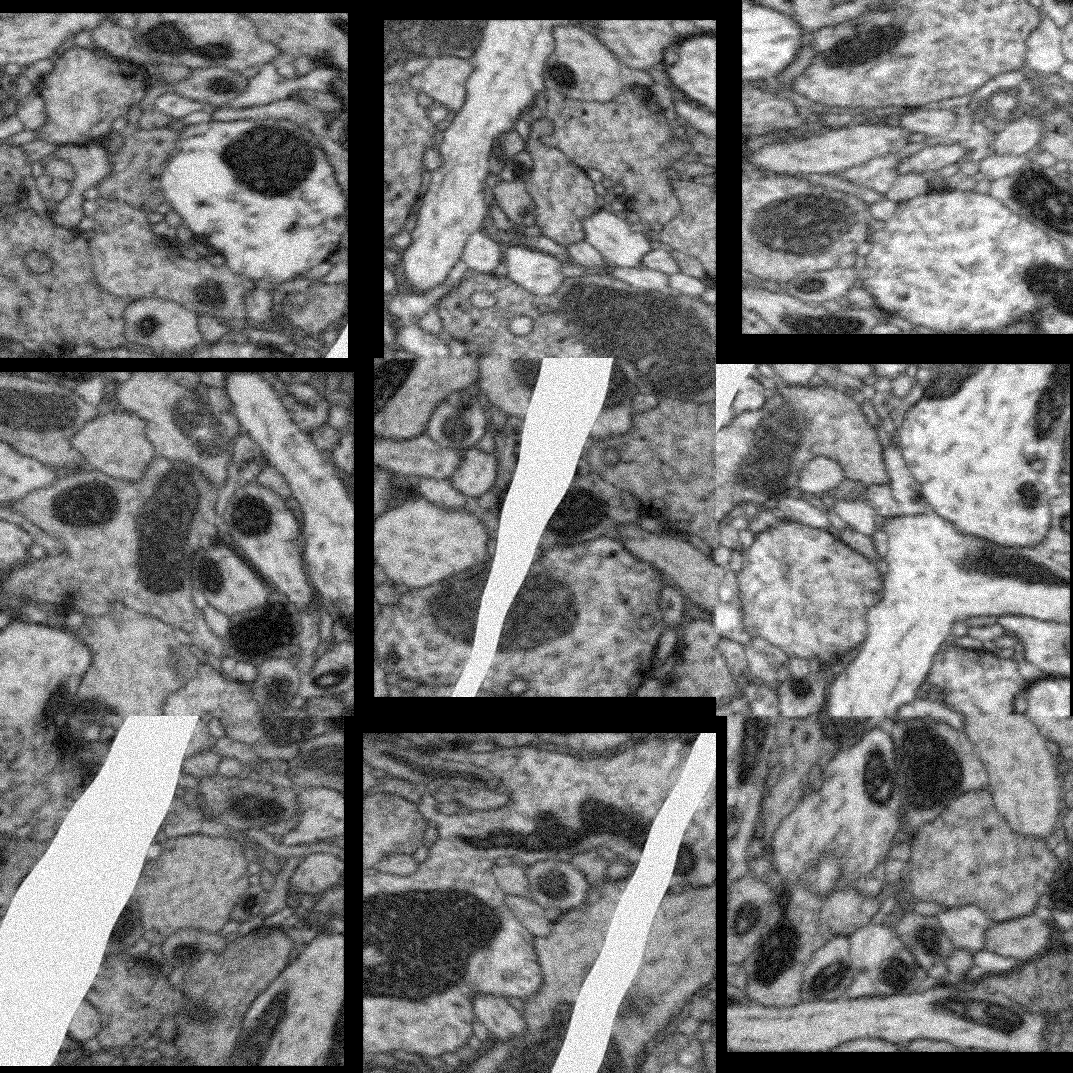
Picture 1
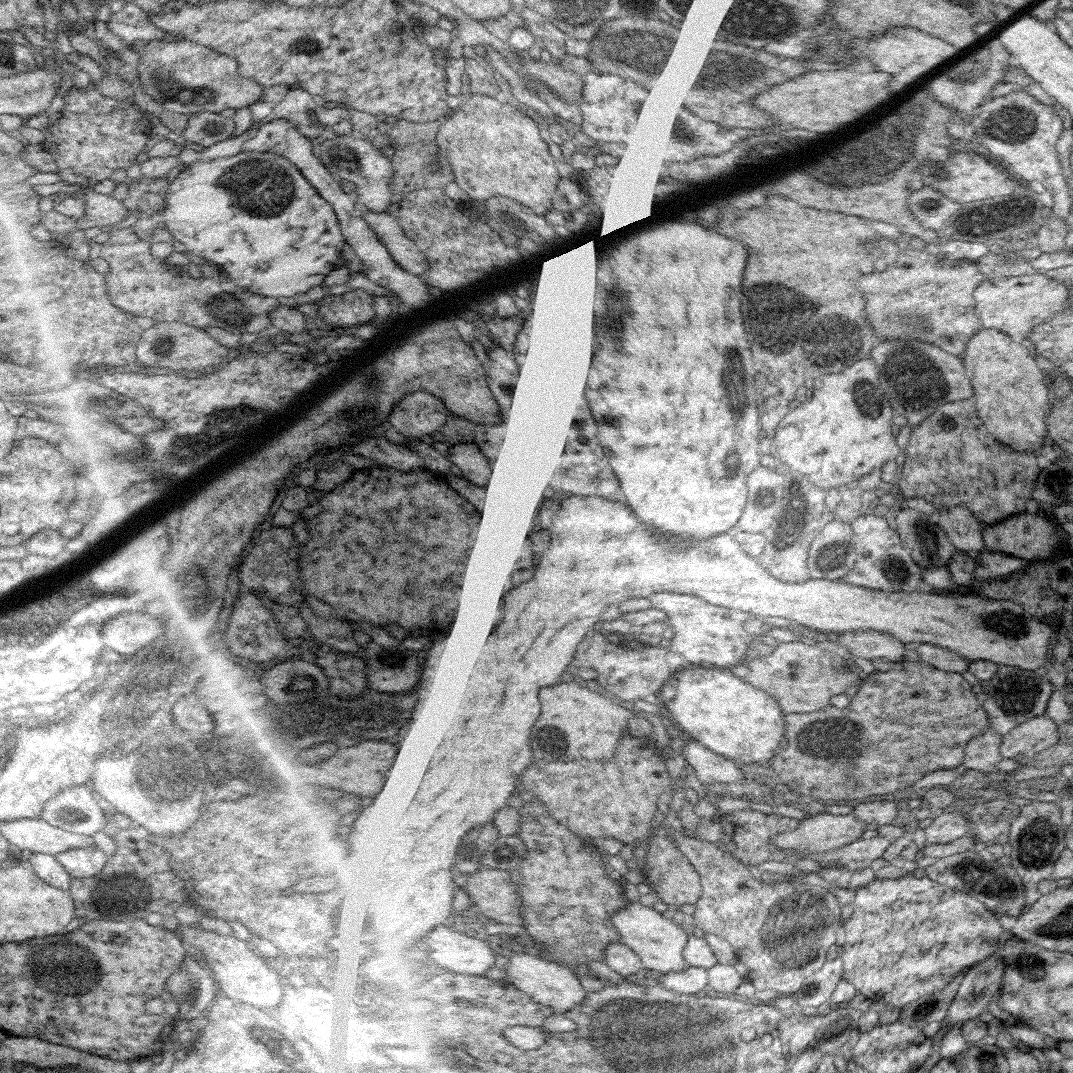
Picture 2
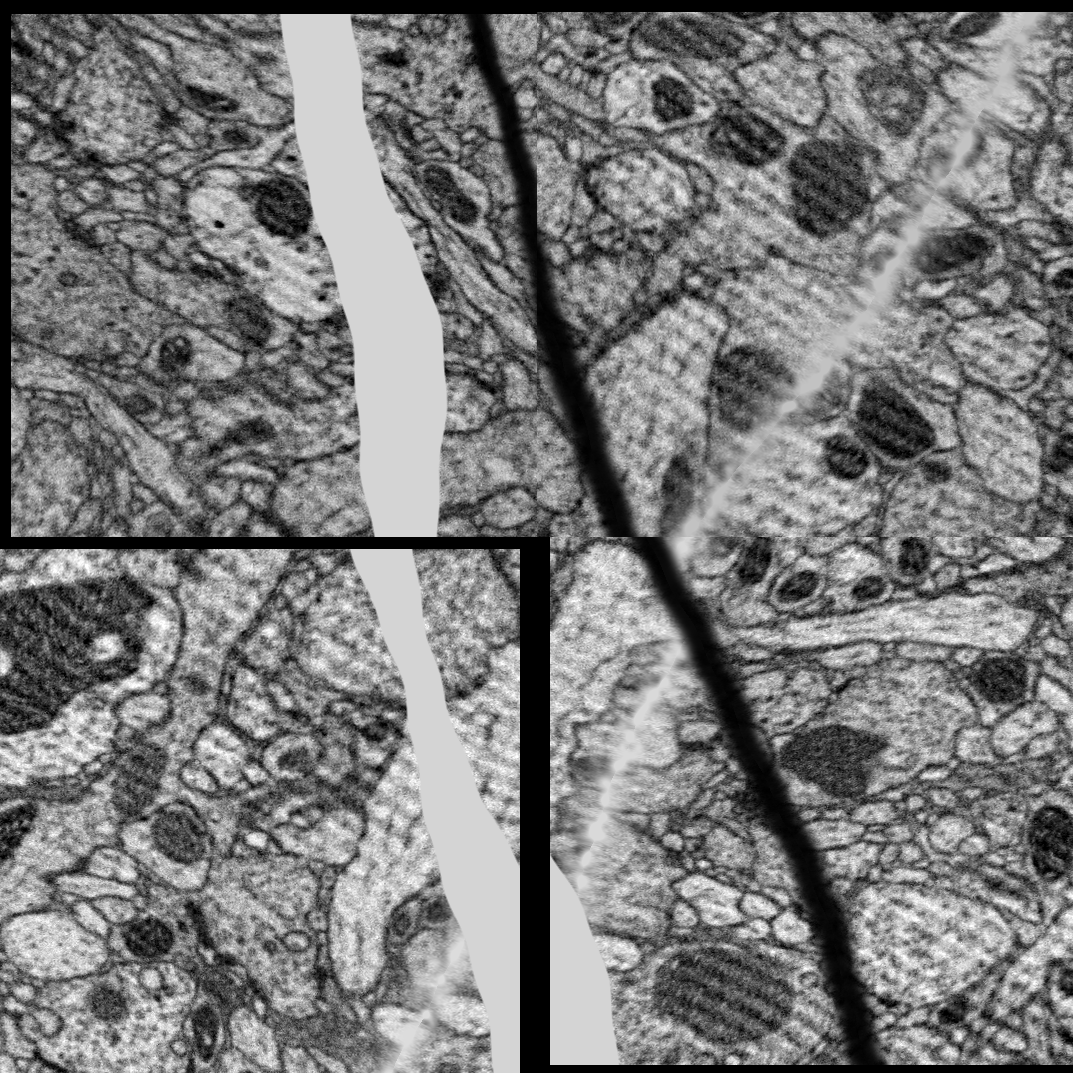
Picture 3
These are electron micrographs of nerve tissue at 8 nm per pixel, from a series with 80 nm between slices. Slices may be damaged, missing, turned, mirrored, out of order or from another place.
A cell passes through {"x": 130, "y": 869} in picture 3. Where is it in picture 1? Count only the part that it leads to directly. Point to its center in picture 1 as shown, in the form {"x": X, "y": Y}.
{"x": 460, "y": 419}

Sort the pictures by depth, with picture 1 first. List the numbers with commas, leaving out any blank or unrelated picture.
1, 2, 3

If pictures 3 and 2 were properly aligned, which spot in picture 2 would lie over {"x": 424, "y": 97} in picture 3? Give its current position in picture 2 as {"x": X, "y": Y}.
{"x": 334, "y": 76}

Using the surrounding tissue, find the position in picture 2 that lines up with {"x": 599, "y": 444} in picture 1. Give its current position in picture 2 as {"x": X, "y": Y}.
{"x": 155, "y": 831}

